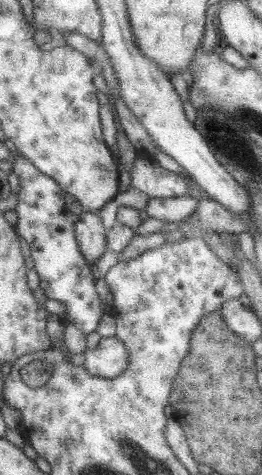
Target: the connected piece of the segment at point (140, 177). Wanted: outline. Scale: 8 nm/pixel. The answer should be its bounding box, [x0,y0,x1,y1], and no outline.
[131,161,191,199]

